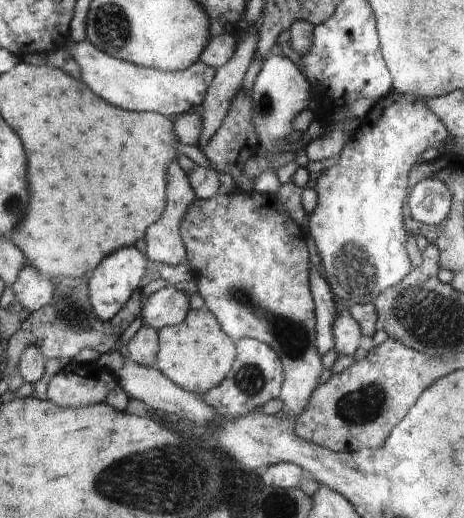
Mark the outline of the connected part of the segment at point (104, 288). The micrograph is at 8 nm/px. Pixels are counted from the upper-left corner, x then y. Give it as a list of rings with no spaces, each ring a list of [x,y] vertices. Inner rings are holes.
[[[135,247],[119,249],[105,257],[100,265],[87,277],[87,293],[95,319],[110,321],[127,304],[129,297],[140,289],[141,280],[147,275],[147,257]]]

